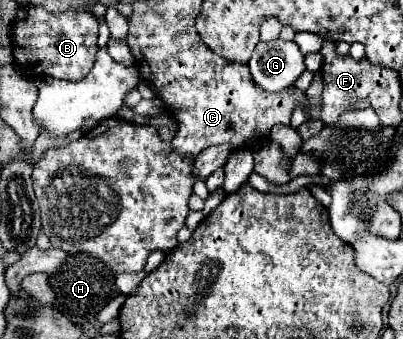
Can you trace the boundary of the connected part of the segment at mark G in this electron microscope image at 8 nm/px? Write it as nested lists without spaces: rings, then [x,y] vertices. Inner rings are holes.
[[[259,41],[249,61],[253,81],[269,91],[277,93],[291,87],[305,71],[305,55],[295,41]]]

